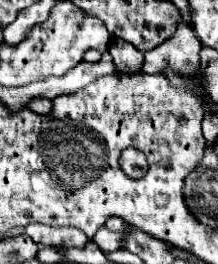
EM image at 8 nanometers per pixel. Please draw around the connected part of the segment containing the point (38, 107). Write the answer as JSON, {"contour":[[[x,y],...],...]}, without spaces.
{"contour":[[[35,98],[30,101],[28,108],[38,114],[47,115],[52,112],[52,101],[44,98]]]}

